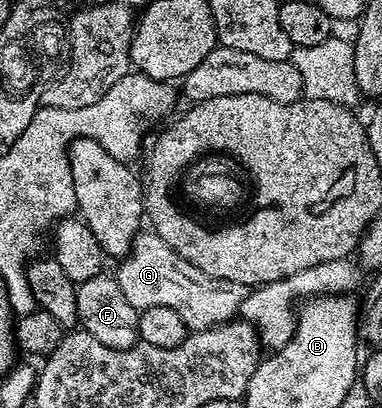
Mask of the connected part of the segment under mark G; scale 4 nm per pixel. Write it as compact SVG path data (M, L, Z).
M142 231L133 241L126 257L120 258L115 278L128 303L142 311L151 307L169 307L179 315L189 331L213 329L234 320L245 302L247 286L231 279L219 279L199 271L179 255L157 233Z

